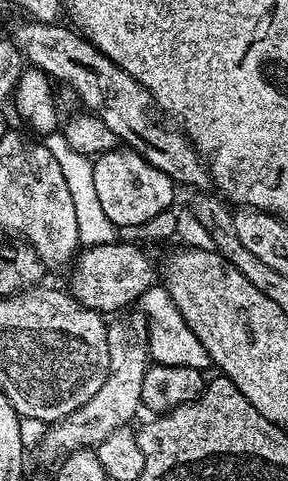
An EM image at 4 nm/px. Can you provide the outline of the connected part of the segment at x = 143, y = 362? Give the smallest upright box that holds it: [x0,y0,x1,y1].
[39,309,151,461]

